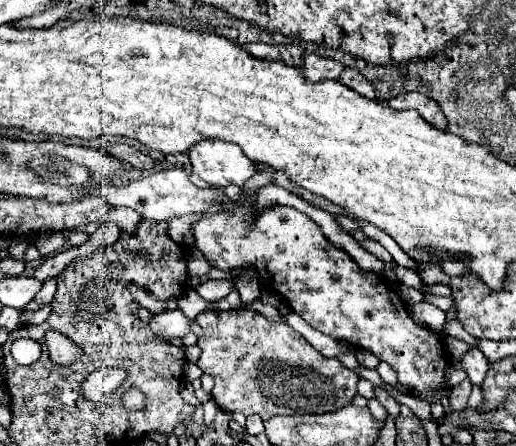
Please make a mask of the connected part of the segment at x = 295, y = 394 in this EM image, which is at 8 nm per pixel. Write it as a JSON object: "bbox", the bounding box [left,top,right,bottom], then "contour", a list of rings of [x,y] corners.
{"bbox":[197,310,359,420],"contour":[[[231,310],[231,312],[201,312],[197,316],[197,324],[203,330],[197,346],[201,348],[201,356],[197,366],[203,372],[209,372],[215,380],[213,400],[225,412],[243,412],[245,416],[259,414],[263,420],[269,420],[277,414],[325,414],[345,408],[355,398],[355,388],[359,376],[345,368],[337,358],[327,358],[317,352],[299,332],[295,332],[289,324],[273,324],[267,322],[255,310]]]}

